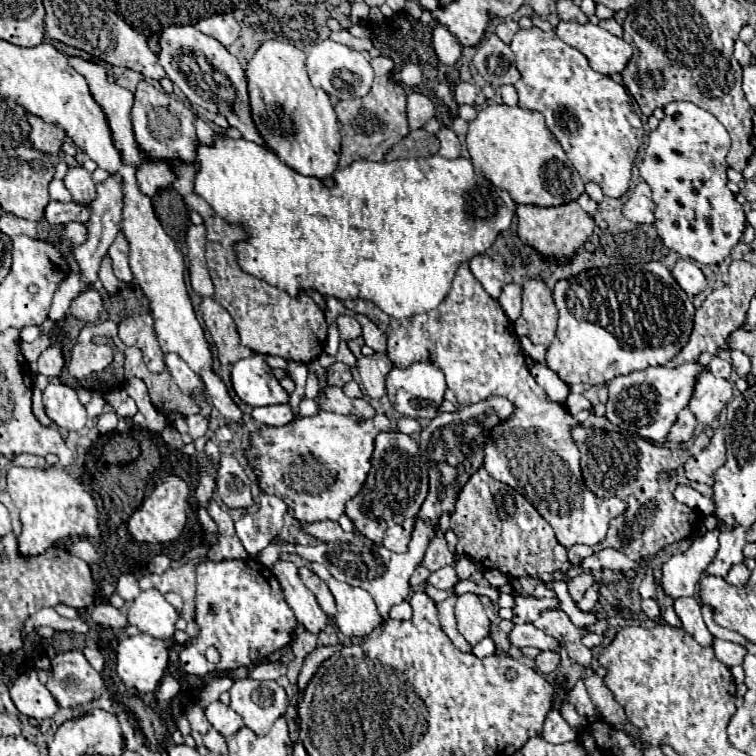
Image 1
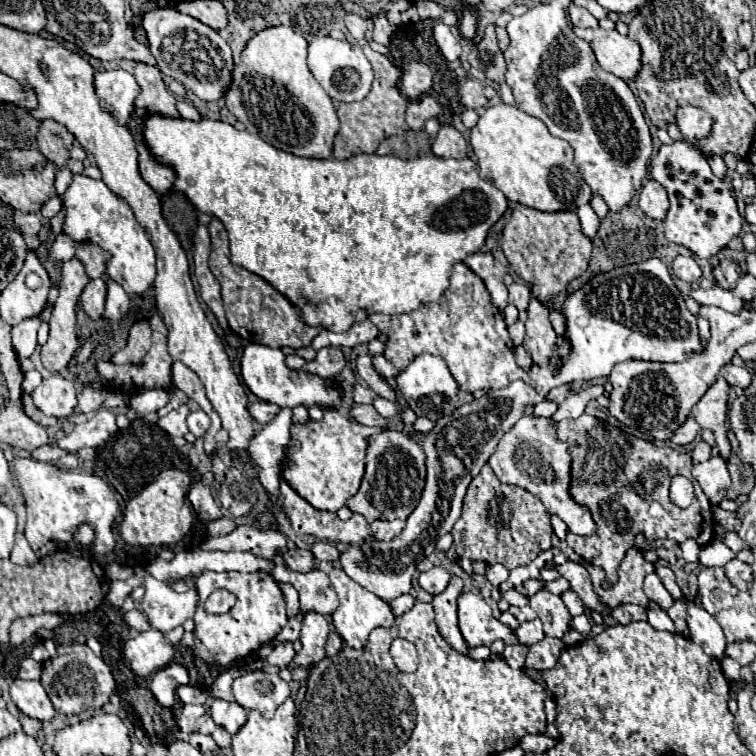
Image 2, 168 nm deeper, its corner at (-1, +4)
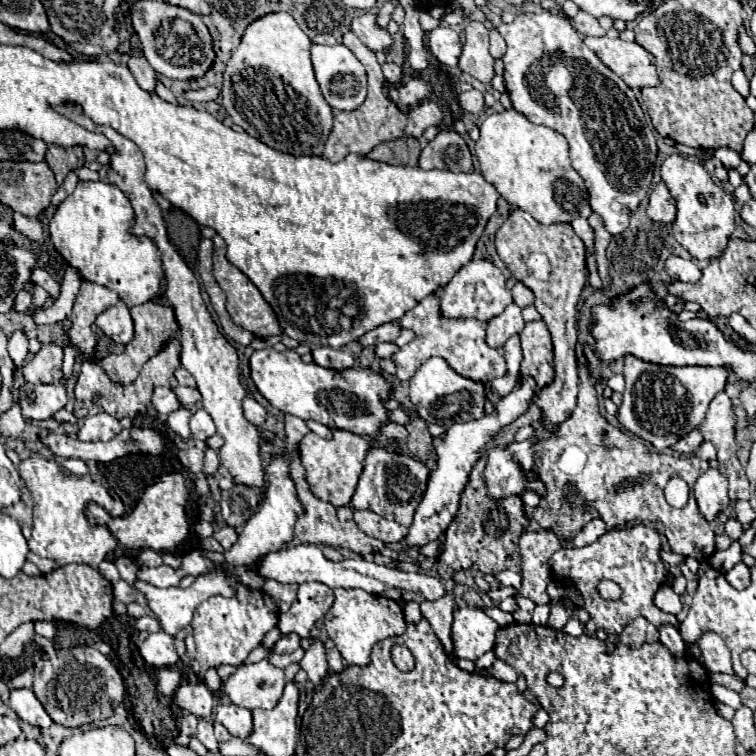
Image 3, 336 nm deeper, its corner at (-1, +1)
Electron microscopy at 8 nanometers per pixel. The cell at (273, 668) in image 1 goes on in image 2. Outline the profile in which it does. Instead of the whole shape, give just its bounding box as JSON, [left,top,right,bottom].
[266,641,296,667]

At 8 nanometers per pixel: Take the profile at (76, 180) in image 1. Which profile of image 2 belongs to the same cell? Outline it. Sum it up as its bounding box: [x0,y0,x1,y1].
[62,175,156,295]

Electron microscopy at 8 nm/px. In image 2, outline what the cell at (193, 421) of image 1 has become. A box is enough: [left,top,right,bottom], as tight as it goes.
[188,409,210,437]

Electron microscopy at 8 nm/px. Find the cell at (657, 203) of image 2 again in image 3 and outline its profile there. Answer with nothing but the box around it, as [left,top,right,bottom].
[646,182,676,222]

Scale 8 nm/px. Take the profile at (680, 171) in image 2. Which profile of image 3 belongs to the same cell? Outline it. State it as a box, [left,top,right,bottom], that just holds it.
[660,154,736,260]

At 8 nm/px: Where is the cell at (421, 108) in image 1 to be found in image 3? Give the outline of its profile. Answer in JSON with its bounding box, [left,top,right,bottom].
[406,100,442,138]

